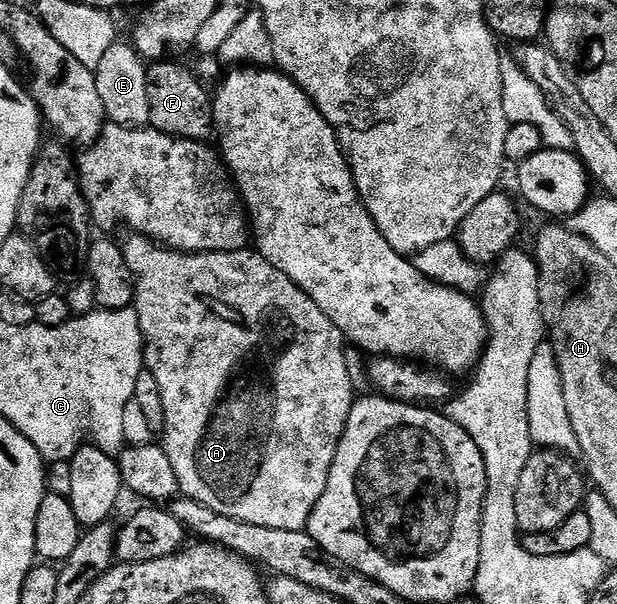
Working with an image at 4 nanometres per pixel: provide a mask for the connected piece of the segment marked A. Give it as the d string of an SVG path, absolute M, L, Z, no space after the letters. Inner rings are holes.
M128 234L122 240L122 247L126 266L130 266L136 287L134 307L138 314L140 333L144 335L146 371L154 374L162 394L162 410L166 410L162 447L170 458L170 466L174 466L181 493L194 502L202 502L202 506L210 506L210 510L226 518L238 518L238 522L270 526L273 530L305 531L318 498L322 498L326 490L328 475L354 403L344 335L326 314L322 314L322 310L318 310L318 306L314 306L311 298L297 284L290 282L282 270L266 262L266 258L262 258L258 251L176 252L173 248L166 248L163 244L156 244L135 234Z

